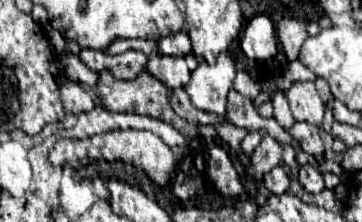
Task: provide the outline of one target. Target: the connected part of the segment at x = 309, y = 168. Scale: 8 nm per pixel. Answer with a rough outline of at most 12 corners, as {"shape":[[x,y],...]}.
{"shape":[[312,164],[300,166],[298,182],[310,194],[320,194],[324,176]]}

